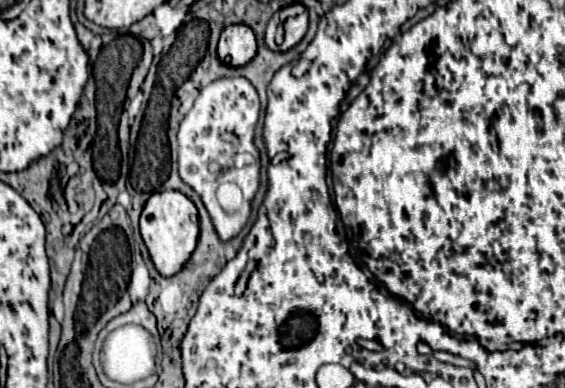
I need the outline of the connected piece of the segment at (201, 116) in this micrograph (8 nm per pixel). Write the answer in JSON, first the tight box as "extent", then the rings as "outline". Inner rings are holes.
{"extent":[177,76,259,240],"outline":[[[223,76],[213,80],[211,84],[207,84],[199,98],[195,100],[191,112],[187,114],[187,118],[183,118],[177,140],[179,140],[179,176],[185,184],[189,184],[203,200],[205,208],[209,210],[209,216],[215,224],[215,230],[219,234],[221,240],[231,240],[235,234],[241,232],[241,228],[245,226],[249,214],[251,214],[251,200],[257,192],[259,180],[257,180],[257,170],[245,170],[245,172],[235,172],[235,168],[231,166],[227,172],[219,170],[219,172],[211,172],[209,166],[213,162],[223,162],[227,164],[227,160],[231,160],[229,152],[237,148],[237,144],[241,144],[241,152],[249,152],[259,160],[259,152],[253,144],[253,136],[255,136],[255,124],[259,120],[259,96],[257,90],[251,86],[251,82],[247,82],[247,78],[243,76]],[[219,182],[235,182],[237,186],[241,186],[243,192],[243,204],[239,210],[235,210],[233,214],[227,214],[219,202],[217,202],[217,186]]]}

